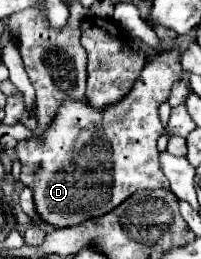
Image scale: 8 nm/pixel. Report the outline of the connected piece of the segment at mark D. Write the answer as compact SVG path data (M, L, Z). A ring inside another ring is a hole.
M162 51L148 63L134 91L110 111L94 111L88 103L64 103L46 135L32 135L16 145L22 161L20 181L34 191L40 217L54 227L68 227L106 215L138 189L168 187L158 165L156 141L164 135L158 105L168 99L172 83L182 79L180 53Z

